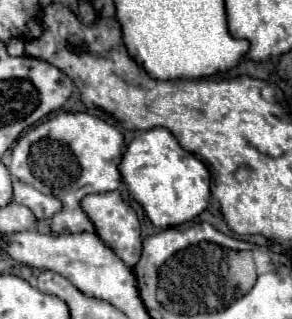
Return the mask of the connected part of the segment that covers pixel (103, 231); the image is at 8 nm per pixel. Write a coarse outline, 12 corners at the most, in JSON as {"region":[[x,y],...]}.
{"region":[[121,192],[89,194],[81,208],[127,266],[141,258],[141,226]]}

